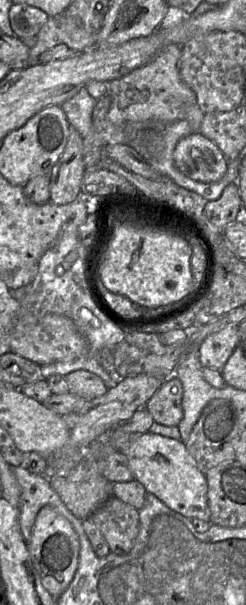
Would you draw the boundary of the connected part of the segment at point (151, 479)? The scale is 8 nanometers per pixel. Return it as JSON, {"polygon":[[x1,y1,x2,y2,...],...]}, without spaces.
{"polygon":[[148,431,133,441,122,454,128,459,134,480,141,483,147,493,153,494,171,510,184,517,210,521,205,473,196,466,181,440]]}

